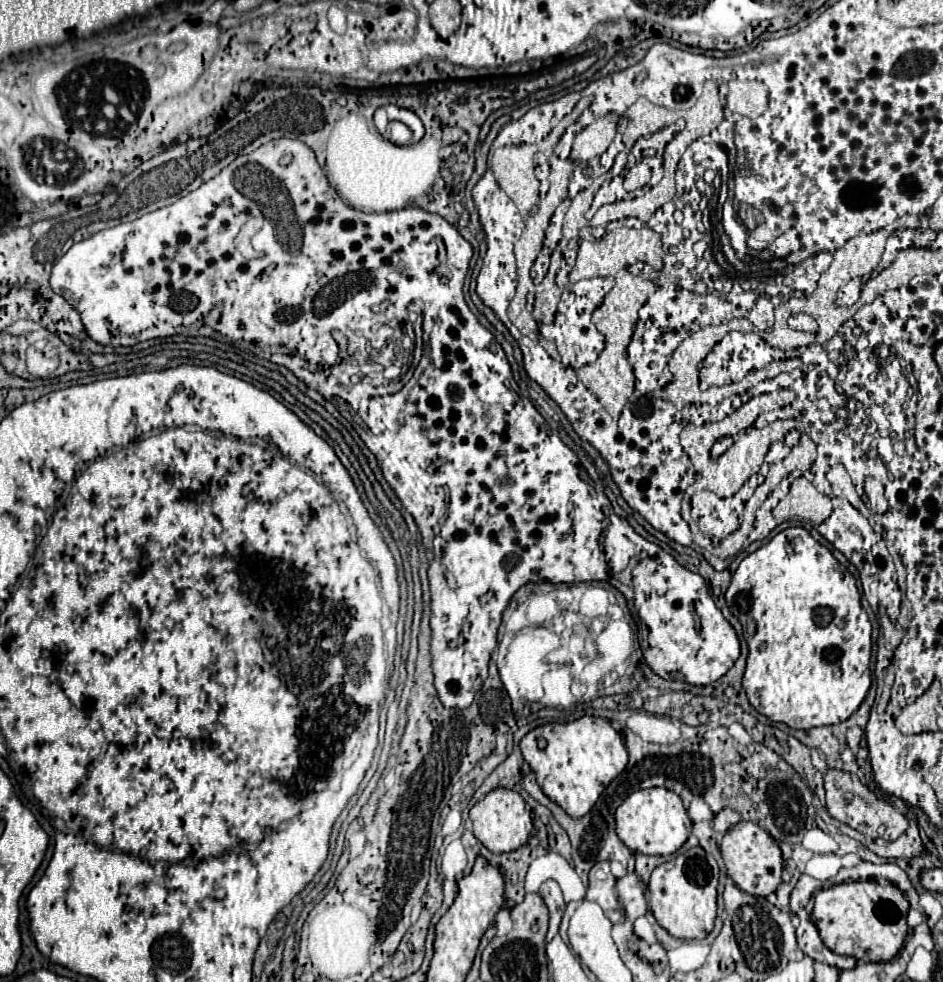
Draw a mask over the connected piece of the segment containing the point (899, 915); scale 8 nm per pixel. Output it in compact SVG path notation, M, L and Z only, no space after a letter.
M875 880L843 882L823 888L815 894L811 920L815 922L823 944L835 954L853 956L863 962L889 962L899 954L907 938L909 902L893 884L877 884Z

